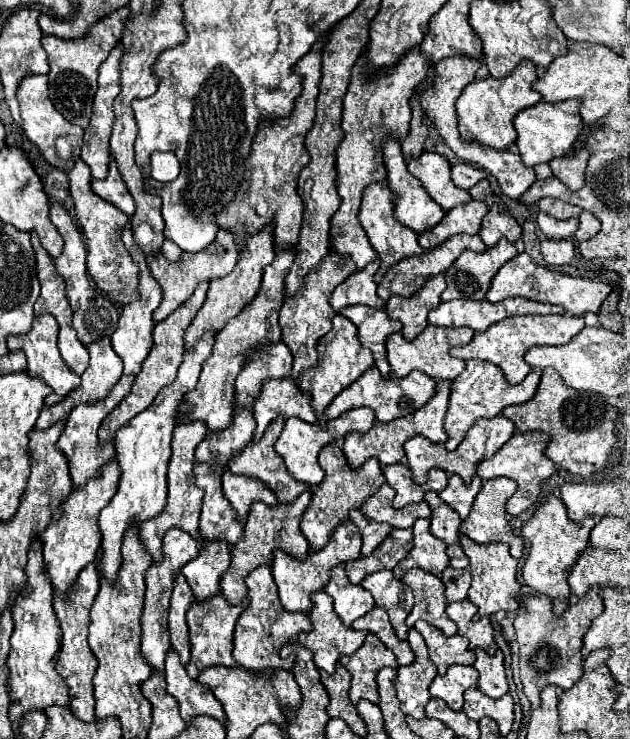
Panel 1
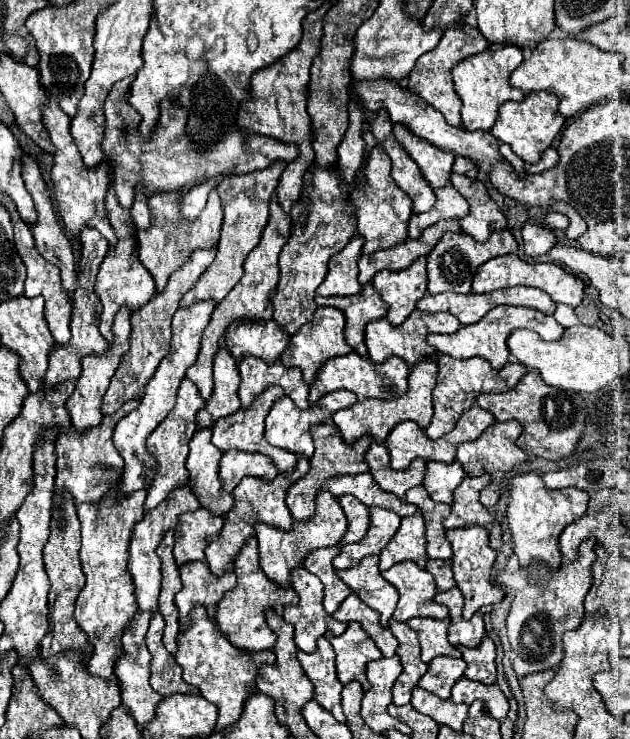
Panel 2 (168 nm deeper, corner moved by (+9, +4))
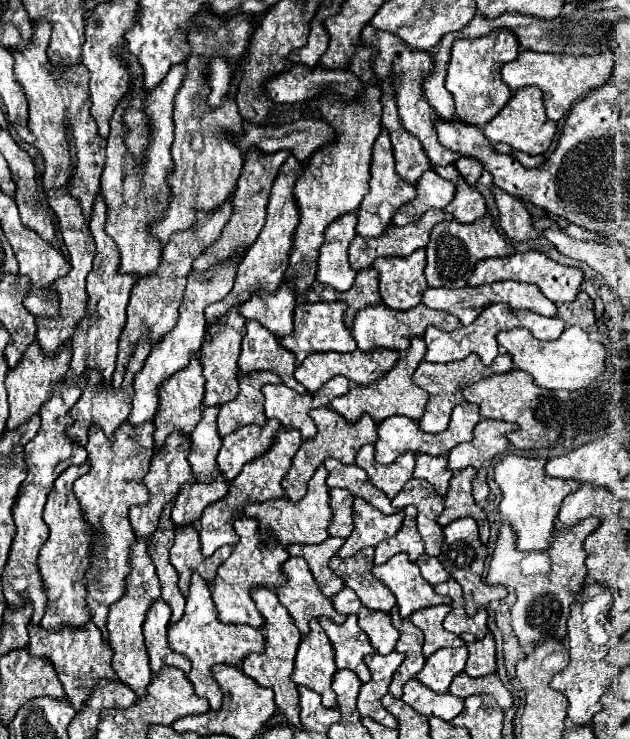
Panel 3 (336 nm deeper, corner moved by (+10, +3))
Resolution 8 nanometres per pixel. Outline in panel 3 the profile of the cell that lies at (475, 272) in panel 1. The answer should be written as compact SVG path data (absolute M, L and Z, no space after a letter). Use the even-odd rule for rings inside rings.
M485 214L475 224L461 224L457 220L437 224L431 232L431 242L427 244L425 252L427 252L425 278L431 288L465 288L479 260L493 258L493 256L511 256L515 254L515 248L495 228L493 218Z

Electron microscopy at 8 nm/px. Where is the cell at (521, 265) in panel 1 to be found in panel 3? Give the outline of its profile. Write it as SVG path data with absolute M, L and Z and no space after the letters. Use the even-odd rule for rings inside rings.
M525 252L525 254L515 254L509 258L487 258L477 262L473 276L469 278L469 286L481 286L481 284L493 284L493 282L503 282L503 280L515 280L523 284L535 284L539 290L555 302L557 307L563 305L563 302L573 302L577 296L577 290L583 282L583 274L577 268L561 266L553 260L549 260L545 254L539 252Z

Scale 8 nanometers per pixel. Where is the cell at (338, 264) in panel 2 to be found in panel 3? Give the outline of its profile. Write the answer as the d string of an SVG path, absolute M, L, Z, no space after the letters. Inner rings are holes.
M357 214L341 216L341 220L335 220L327 228L325 244L319 252L319 270L317 270L317 282L323 286L331 286L337 292L345 292L355 282L355 272L347 260L347 248L351 240L357 236L355 232Z

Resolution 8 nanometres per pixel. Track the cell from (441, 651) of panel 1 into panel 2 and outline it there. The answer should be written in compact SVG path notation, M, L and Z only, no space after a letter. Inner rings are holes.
M414 617L408 625L418 633L422 647L422 661L430 663L438 655L462 657L462 653L448 643L448 625L450 619L430 619L430 617Z

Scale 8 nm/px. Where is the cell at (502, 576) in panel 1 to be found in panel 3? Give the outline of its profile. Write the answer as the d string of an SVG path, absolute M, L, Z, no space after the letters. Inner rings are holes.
M459 518L443 528L443 548L439 554L439 562L443 568L451 574L453 580L457 580L463 588L463 600L465 600L465 612L467 616L473 616L481 606L487 606L491 600L501 600L507 596L507 590L501 586L489 586L483 582L483 570L485 570L485 558L487 548L479 540L477 524L471 518Z

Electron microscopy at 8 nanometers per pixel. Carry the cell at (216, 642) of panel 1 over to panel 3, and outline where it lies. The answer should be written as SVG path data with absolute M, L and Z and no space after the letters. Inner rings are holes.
M195 526L189 528L177 528L175 544L171 548L171 564L179 572L179 590L183 596L187 596L191 574L197 572L207 584L213 584L217 576L217 568L229 558L231 546L221 546L213 556L205 558L201 554L199 534Z

